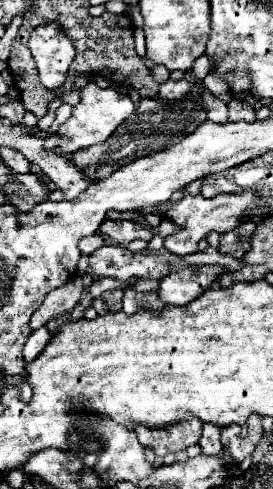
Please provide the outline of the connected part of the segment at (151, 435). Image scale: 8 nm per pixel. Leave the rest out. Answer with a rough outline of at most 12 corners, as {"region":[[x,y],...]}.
{"region":[[195,418],[151,430],[137,426],[137,440],[157,456],[181,452],[201,438]]}

